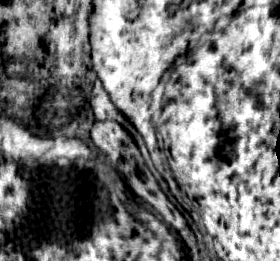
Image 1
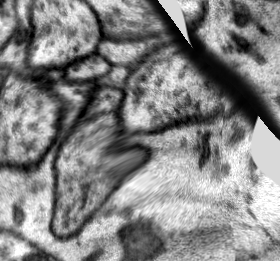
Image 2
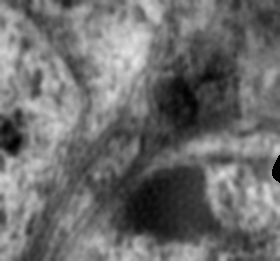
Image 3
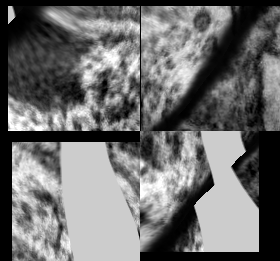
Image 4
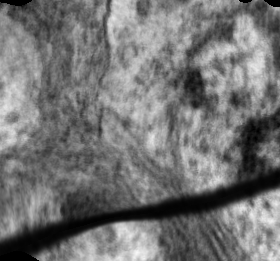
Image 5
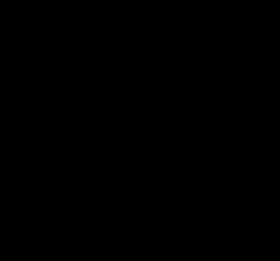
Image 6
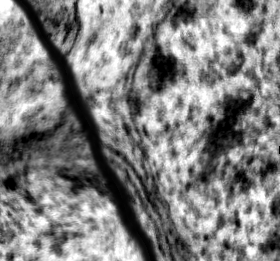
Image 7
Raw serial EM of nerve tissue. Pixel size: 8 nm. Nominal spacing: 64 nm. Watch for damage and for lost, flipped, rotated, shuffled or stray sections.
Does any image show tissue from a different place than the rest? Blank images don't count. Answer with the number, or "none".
2

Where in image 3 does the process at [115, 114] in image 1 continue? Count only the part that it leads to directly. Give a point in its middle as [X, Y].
[134, 116]

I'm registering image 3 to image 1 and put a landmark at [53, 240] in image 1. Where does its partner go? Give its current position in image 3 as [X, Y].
[180, 235]

